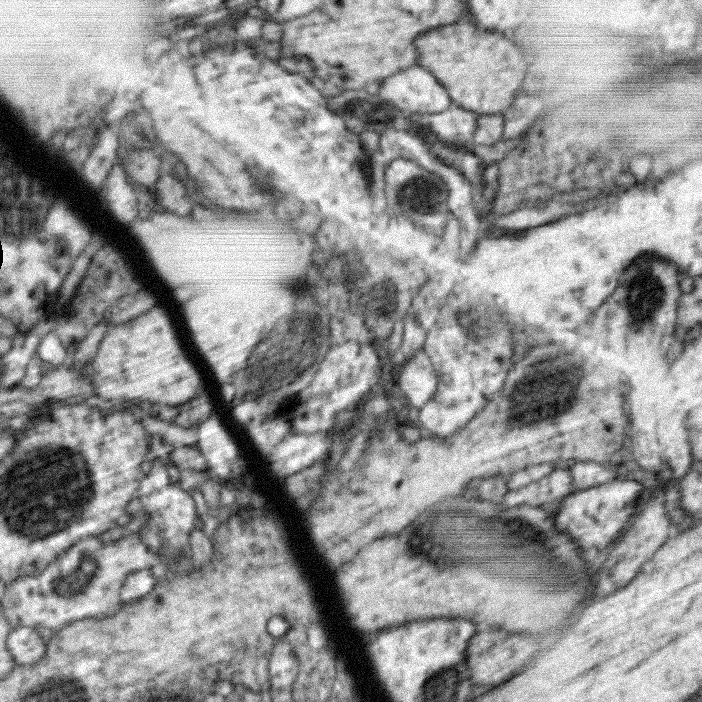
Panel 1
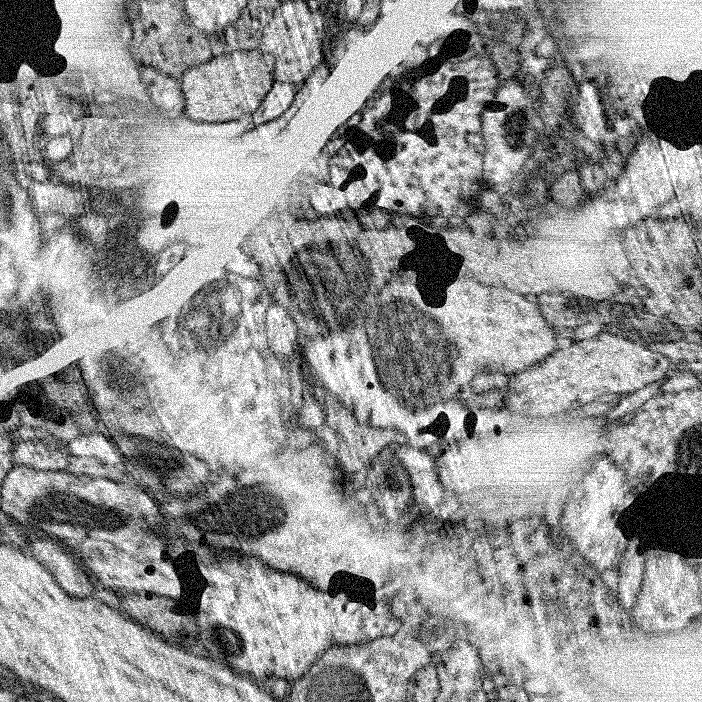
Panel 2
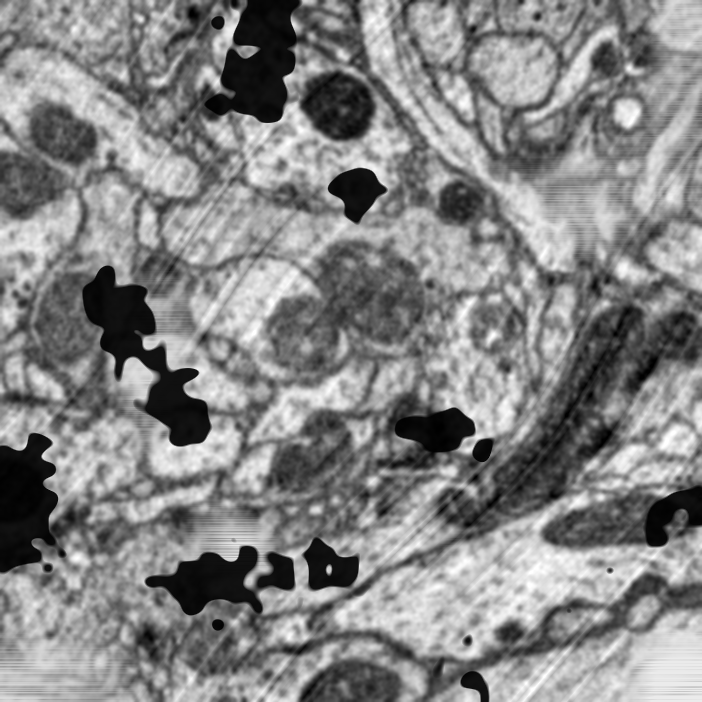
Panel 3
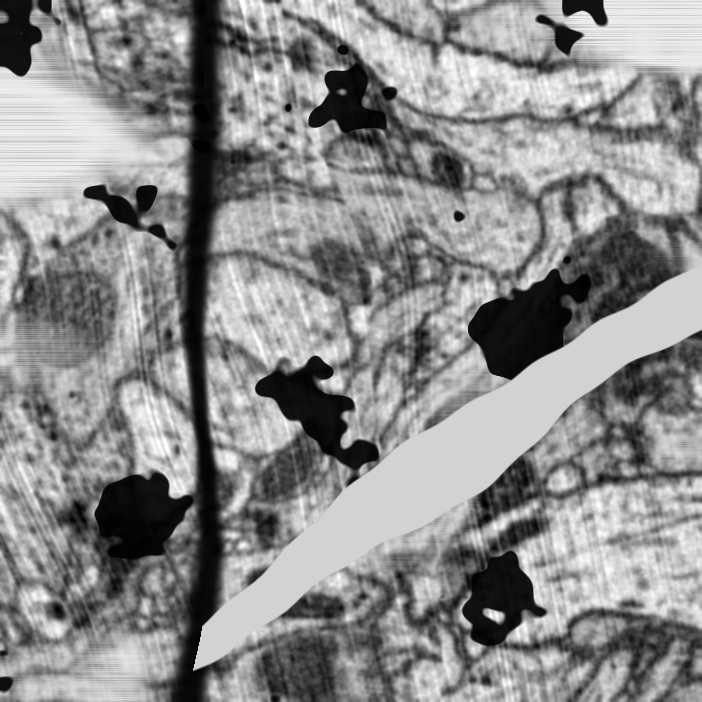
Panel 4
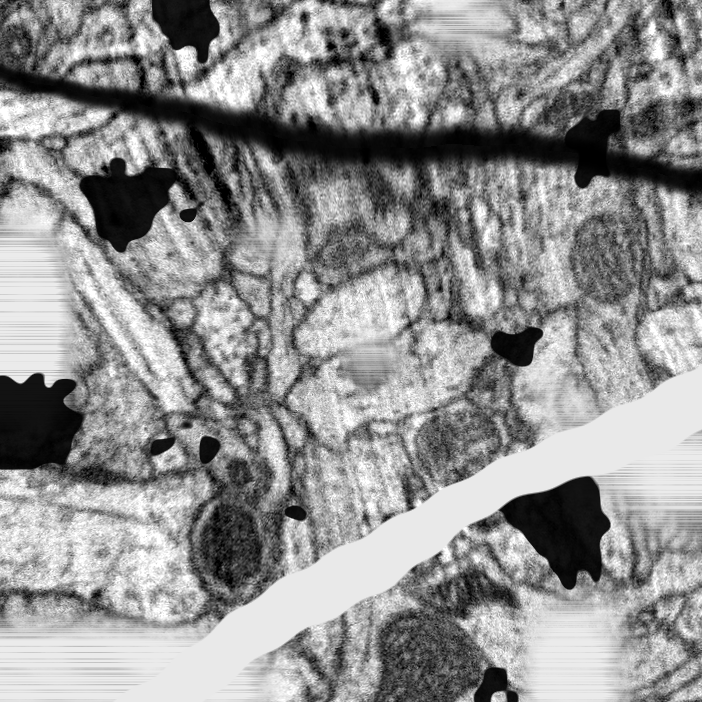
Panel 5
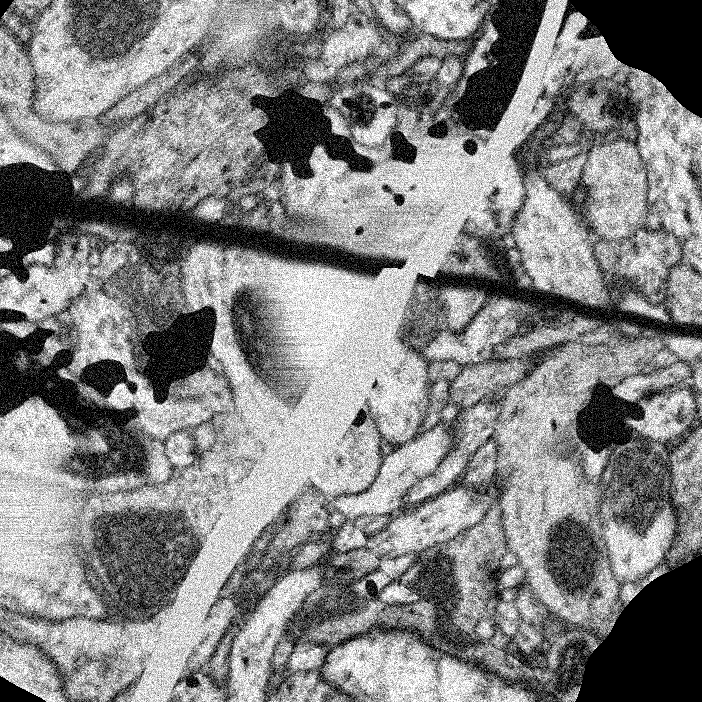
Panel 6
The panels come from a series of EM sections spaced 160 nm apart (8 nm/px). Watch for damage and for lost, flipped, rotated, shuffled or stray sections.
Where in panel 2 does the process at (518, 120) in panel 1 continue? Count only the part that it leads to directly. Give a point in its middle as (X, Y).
(165, 95)

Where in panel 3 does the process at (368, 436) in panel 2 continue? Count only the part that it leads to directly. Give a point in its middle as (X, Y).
(395, 377)

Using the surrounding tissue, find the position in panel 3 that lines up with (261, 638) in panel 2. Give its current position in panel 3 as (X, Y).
(458, 629)

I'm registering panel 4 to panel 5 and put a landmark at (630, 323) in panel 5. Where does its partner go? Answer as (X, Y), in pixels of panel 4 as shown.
(47, 375)

